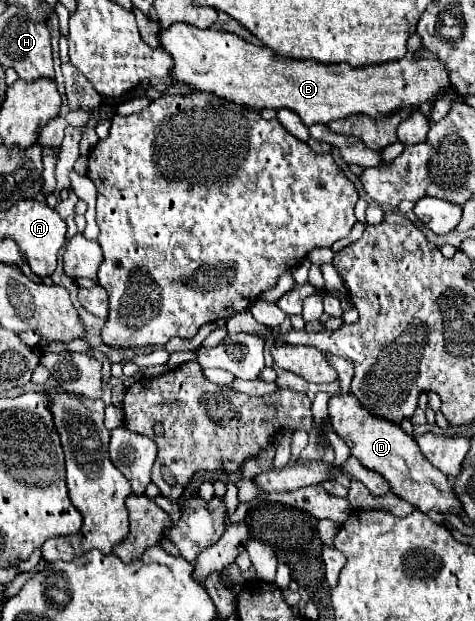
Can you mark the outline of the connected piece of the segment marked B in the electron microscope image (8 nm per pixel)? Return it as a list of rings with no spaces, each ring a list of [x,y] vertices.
[[[185,23],[161,29],[159,43],[173,59],[173,81],[185,83],[197,91],[215,93],[217,97],[225,97],[255,111],[265,107],[291,109],[305,125],[331,123],[355,113],[371,117],[389,115],[411,105],[421,105],[449,85],[443,63],[423,49],[419,51],[419,59],[407,53],[399,61],[369,67],[351,67],[347,63],[325,65],[279,57],[273,49],[251,45],[235,33],[211,27],[199,29]]]

